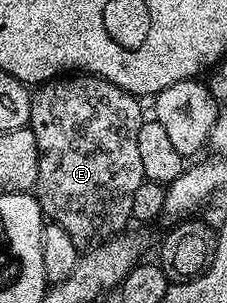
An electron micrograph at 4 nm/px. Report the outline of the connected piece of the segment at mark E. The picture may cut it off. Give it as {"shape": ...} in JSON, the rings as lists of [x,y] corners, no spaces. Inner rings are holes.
{"shape":[[[81,72],[75,73],[73,76],[59,76],[51,81],[43,82],[33,91],[30,99],[30,121],[28,125],[36,138],[38,175],[36,176],[36,184],[32,193],[37,198],[43,215],[53,225],[64,228],[64,232],[68,232],[68,236],[72,236],[72,240],[79,248],[95,247],[114,235],[123,233],[127,229],[126,222],[129,223],[131,221],[132,196],[136,196],[136,188],[140,188],[140,184],[146,181],[144,164],[140,164],[140,152],[136,148],[136,136],[140,136],[140,128],[144,121],[142,106],[138,102],[141,101],[135,95],[129,94],[124,88],[120,88],[103,78],[98,78],[95,74],[84,74]]]}

